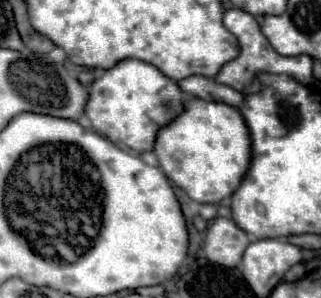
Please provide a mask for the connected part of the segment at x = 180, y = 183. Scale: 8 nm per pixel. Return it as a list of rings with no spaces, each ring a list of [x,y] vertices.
[[[190,98],[184,102],[184,110],[158,130],[154,154],[164,174],[194,202],[218,204],[240,186],[240,178],[248,170],[250,136],[242,114],[234,106]]]

